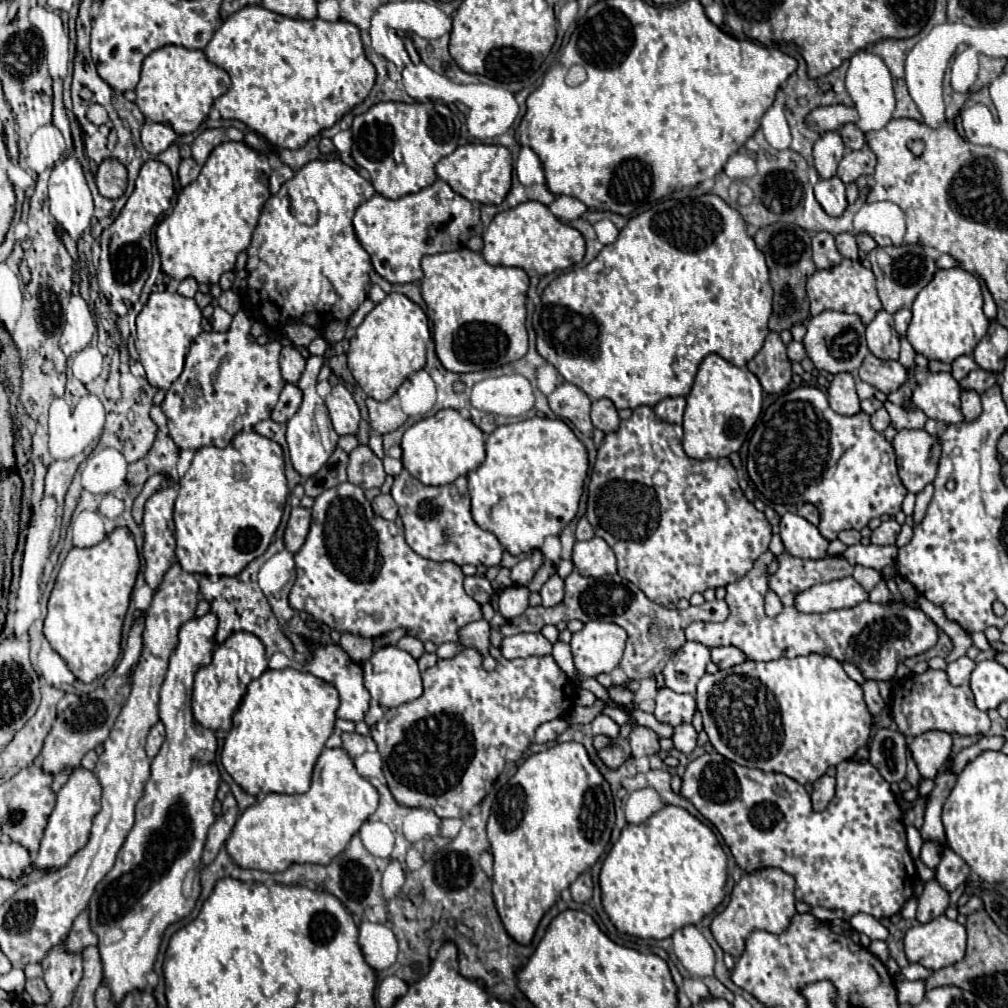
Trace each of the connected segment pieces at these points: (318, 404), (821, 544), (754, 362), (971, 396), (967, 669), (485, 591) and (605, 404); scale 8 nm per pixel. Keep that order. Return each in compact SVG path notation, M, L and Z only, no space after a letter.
M310 354L310 358L306 360L306 370L304 370L302 378L298 380L298 388L302 390L304 400L302 400L302 406L298 408L298 412L288 420L288 430L286 430L290 460L302 476L314 476L326 464L326 460L330 458L330 454L334 452L334 448L338 444L338 434L334 432L334 428L330 424L330 416L326 412L324 400L316 392L316 378L318 378L322 364L324 364L322 356Z
M784 514L780 520L780 538L784 550L796 558L826 558L828 540L824 540L814 524L804 520L798 514Z
M770 332L762 350L748 362L748 370L754 372L766 394L782 394L792 380L792 362L786 356L786 346L780 334Z
M972 390L968 392L962 392L962 406L960 406L960 412L964 416L964 422L972 422L980 416L982 412L982 404L980 404L980 396Z
M962 656L956 662L950 662L948 668L946 668L946 674L950 678L950 684L952 686L964 686L964 684L968 684L974 666L976 666L976 662L970 660L968 656Z
M468 576L464 580L464 590L468 596L472 598L478 598L480 596L480 604L486 604L490 602L490 596L494 594L490 582L484 578L484 576Z
M606 398L602 400L594 400L592 402L592 422L598 430L602 432L614 432L620 424L620 418L618 418L618 412L614 408L614 404Z

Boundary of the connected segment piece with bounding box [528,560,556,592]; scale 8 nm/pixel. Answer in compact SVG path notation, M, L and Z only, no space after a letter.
M546 560L544 562L544 566L536 572L536 576L534 576L534 580L532 580L532 584L528 586L530 588L530 592L540 592L540 588L542 588L542 584L552 576L556 572L556 568L554 568L554 564L550 562L550 560Z

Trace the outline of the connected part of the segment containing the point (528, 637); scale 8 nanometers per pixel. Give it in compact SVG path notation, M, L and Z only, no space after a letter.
M516 634L502 638L500 646L504 658L528 658L528 656L544 656L552 652L552 644L538 634Z

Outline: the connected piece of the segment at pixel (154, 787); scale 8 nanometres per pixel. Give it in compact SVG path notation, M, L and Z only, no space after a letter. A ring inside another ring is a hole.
M208 612L202 618L192 618L188 620L180 632L178 632L178 644L170 656L170 666L166 680L160 690L160 720L166 726L166 740L158 754L152 760L152 774L150 782L146 782L146 792L144 798L136 806L136 822L132 830L128 832L118 856L114 868L104 876L104 880L98 882L92 898L90 898L90 928L92 932L100 938L98 952L102 960L102 984L108 986L110 990L110 1002L118 1004L120 1000L126 998L126 994L134 990L146 990L148 988L148 974L152 972L162 934L164 930L186 918L198 896L200 896L200 872L202 872L202 850L206 844L206 834L208 828L214 824L214 800L216 792L220 786L220 770L216 766L216 734L208 728L202 728L190 708L190 698L192 698L192 682L194 674L208 666L212 660L212 648L214 648L214 634L216 634L216 624L218 618ZM110 928L122 930L122 938L112 944L104 944L104 934Z

